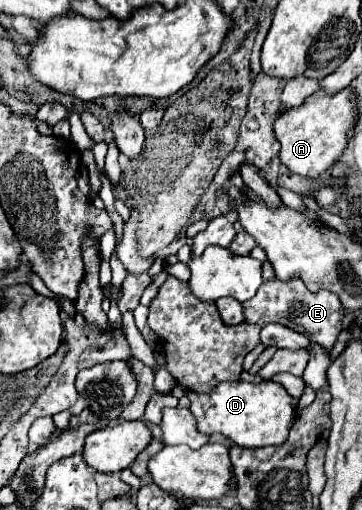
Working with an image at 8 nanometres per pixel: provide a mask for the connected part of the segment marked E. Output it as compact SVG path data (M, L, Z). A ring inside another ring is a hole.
M281 279L265 281L259 287L257 295L243 303L243 313L245 313L247 323L257 323L261 327L265 327L267 323L283 323L283 325L291 327L293 331L307 333L307 337L311 341L323 345L325 349L331 349L335 345L337 335L341 331L343 315L345 315L337 295L331 295L329 291L311 293L311 291L307 291L307 287L301 279L291 279L287 283L283 283Z

